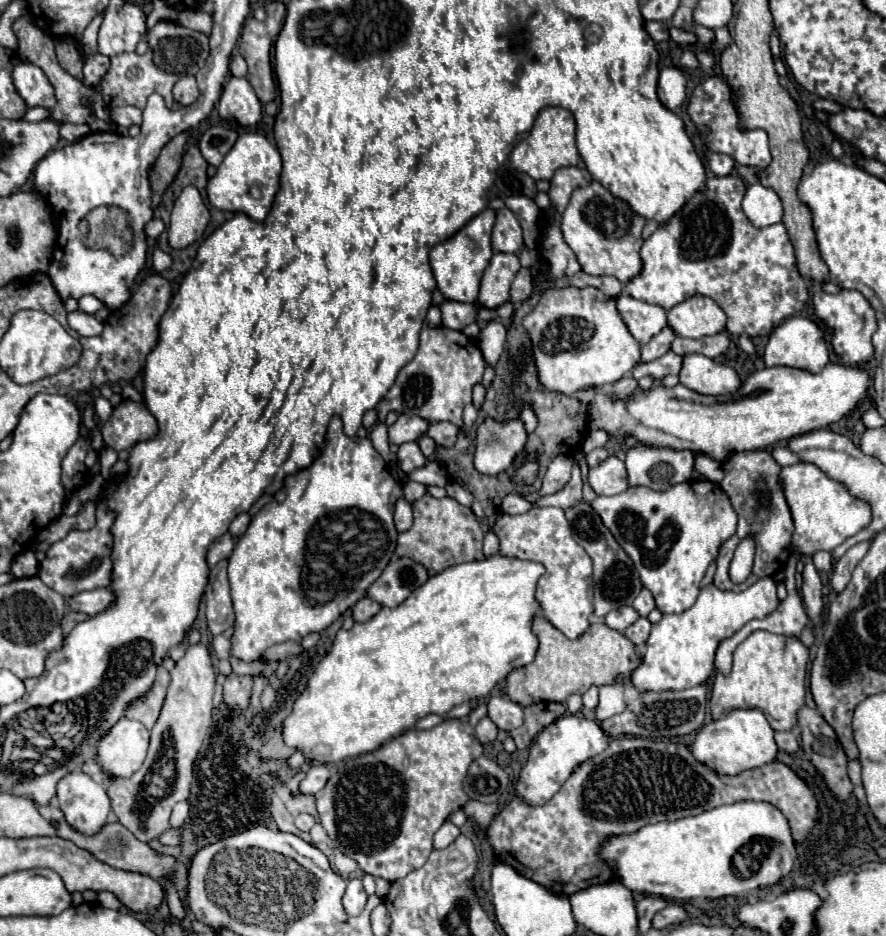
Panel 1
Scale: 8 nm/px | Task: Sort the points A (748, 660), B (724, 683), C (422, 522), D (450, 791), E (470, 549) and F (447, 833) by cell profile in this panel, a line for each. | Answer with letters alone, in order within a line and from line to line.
A B
C E
D
F

